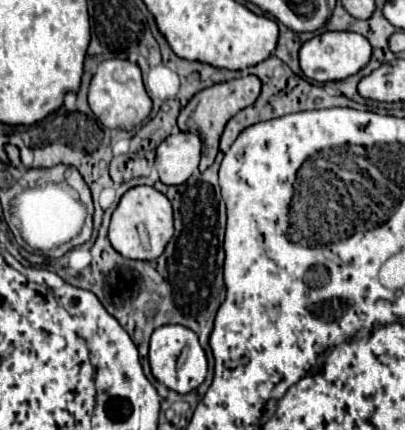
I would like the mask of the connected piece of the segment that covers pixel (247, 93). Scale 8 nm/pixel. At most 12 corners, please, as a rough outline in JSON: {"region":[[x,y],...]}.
{"region":[[255,75],[203,89],[179,113],[213,165],[227,121],[261,93]]}

